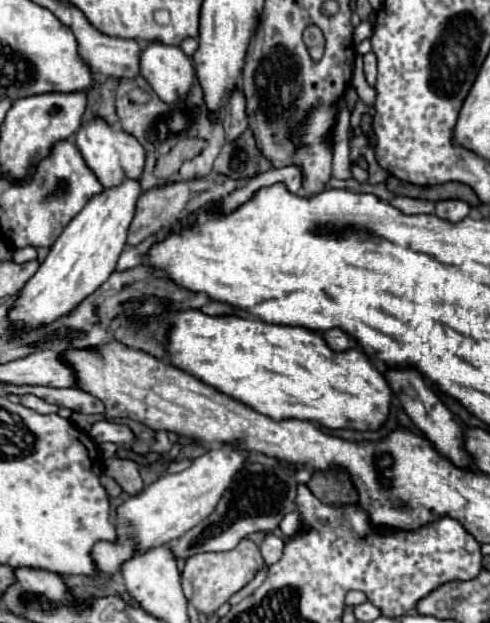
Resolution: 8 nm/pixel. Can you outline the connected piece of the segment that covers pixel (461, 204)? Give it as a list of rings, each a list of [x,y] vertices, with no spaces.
[[[440,200],[436,204],[436,216],[450,220],[450,222],[460,222],[470,214],[470,204],[464,200]]]

